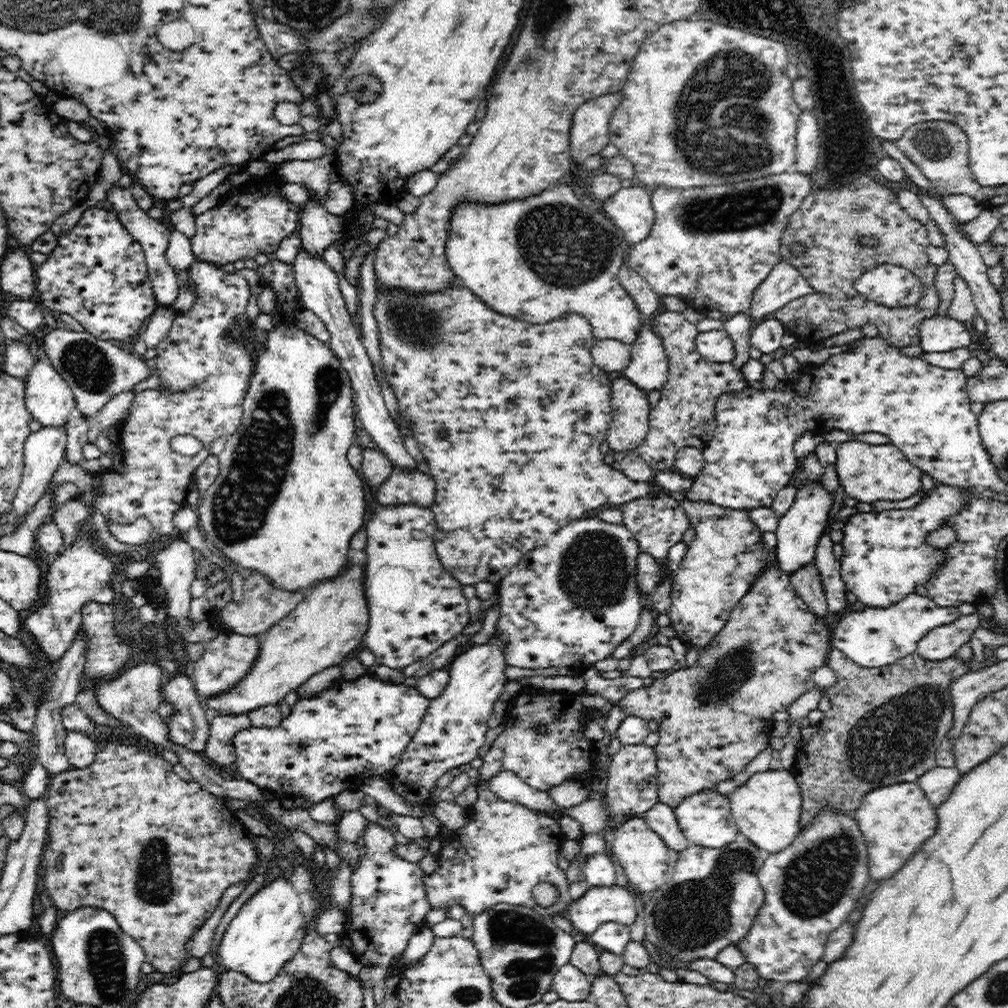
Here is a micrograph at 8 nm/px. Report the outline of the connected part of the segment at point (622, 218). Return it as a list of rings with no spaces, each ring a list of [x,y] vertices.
[[[635,185],[622,187],[599,207],[618,228],[626,246],[642,242],[652,230],[654,209],[649,189]]]

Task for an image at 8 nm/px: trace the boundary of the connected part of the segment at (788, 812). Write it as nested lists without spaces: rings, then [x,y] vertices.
[[[776,765],[764,772],[757,772],[750,776],[747,781],[736,787],[730,793],[731,812],[739,830],[739,837],[750,840],[756,847],[765,850],[768,854],[780,852],[794,842],[801,830],[802,793],[800,785],[796,783],[794,775],[787,769],[778,768]]]

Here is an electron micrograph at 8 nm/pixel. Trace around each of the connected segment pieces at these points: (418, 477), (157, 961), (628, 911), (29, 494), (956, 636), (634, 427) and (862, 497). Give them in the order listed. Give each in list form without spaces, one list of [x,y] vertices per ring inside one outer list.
[[[393,468],[390,479],[376,492],[378,503],[386,507],[414,504],[429,508],[435,502],[436,484],[420,470]]]
[[[109,742],[104,750],[97,752],[94,762],[80,770],[79,768],[69,769],[60,772],[51,778],[45,797],[49,823],[47,824],[47,844],[43,848],[40,858],[41,881],[44,882],[45,892],[50,895],[51,903],[57,910],[73,911],[80,907],[90,906],[104,909],[118,921],[122,932],[132,936],[137,944],[146,954],[145,962],[151,964],[155,971],[160,973],[172,973],[182,968],[189,957],[187,942],[190,941],[200,926],[212,916],[224,891],[233,884],[238,884],[250,876],[254,866],[258,864],[259,852],[256,848],[254,835],[242,826],[230,807],[222,803],[222,800],[204,790],[196,781],[184,781],[174,773],[172,764],[160,755],[153,755],[144,751],[134,744],[124,745],[123,743]]]
[[[618,885],[588,886],[586,892],[566,908],[574,929],[588,936],[605,922],[630,926],[638,918],[636,902],[628,889]]]
[[[65,426],[58,428],[42,427],[36,432],[31,432],[25,442],[25,456],[23,476],[21,486],[16,490],[16,498],[10,513],[16,519],[16,529],[18,529],[26,520],[27,515],[32,512],[32,506],[36,505],[47,492],[50,482],[55,476],[56,470],[63,464],[64,452],[67,445],[67,429]]]
[[[978,610],[958,617],[950,624],[933,628],[918,641],[916,652],[925,659],[936,661],[955,656],[962,644],[969,642],[976,628],[988,623]]]
[[[618,377],[612,381],[611,407],[614,415],[605,441],[614,452],[631,452],[643,443],[649,431],[648,393],[630,379]]]
[[[852,439],[834,446],[839,482],[844,487],[846,495],[860,503],[903,501],[922,489],[924,473],[913,466],[904,453],[892,443],[874,445]]]

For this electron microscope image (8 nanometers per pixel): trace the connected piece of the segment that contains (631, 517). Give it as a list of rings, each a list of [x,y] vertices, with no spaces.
[[[664,493],[656,498],[636,498],[631,502],[617,506],[623,514],[623,525],[638,541],[642,553],[648,553],[657,561],[664,563],[668,550],[683,542],[683,534],[690,528],[690,521],[680,507],[679,498],[671,493]]]

